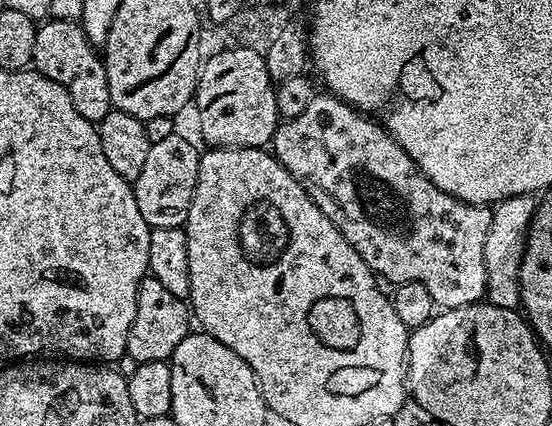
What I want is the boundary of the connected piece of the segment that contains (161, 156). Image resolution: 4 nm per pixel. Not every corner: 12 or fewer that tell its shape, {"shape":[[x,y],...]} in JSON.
{"shape":[[180,132],[150,145],[132,182],[150,229],[184,226],[199,149]]}

